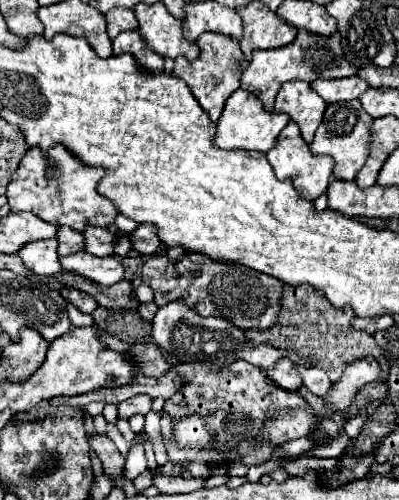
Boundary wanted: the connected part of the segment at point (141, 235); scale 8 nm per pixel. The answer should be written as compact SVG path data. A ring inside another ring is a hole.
M138 224L138 228L134 232L130 232L130 244L132 244L134 252L138 252L142 256L152 256L160 246L160 238L156 236L156 226Z

